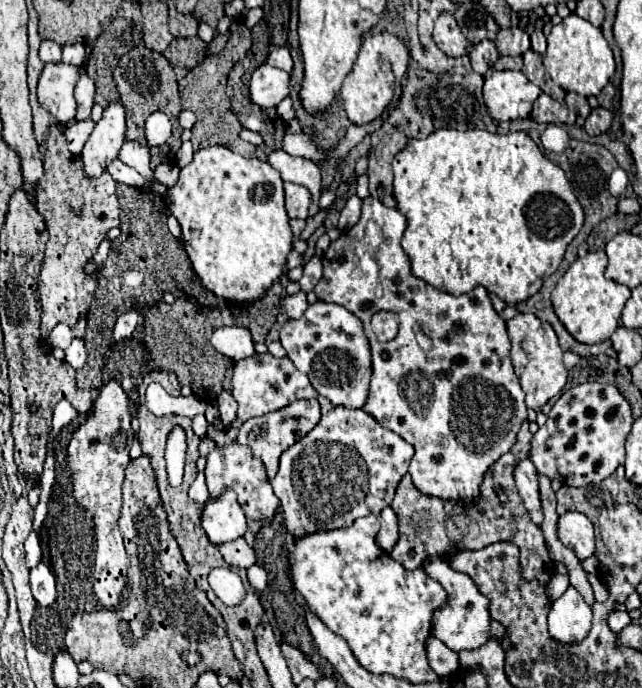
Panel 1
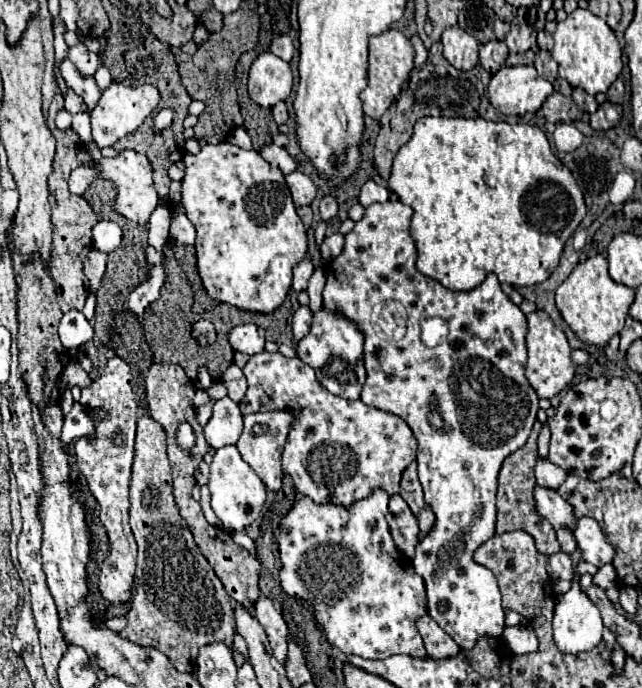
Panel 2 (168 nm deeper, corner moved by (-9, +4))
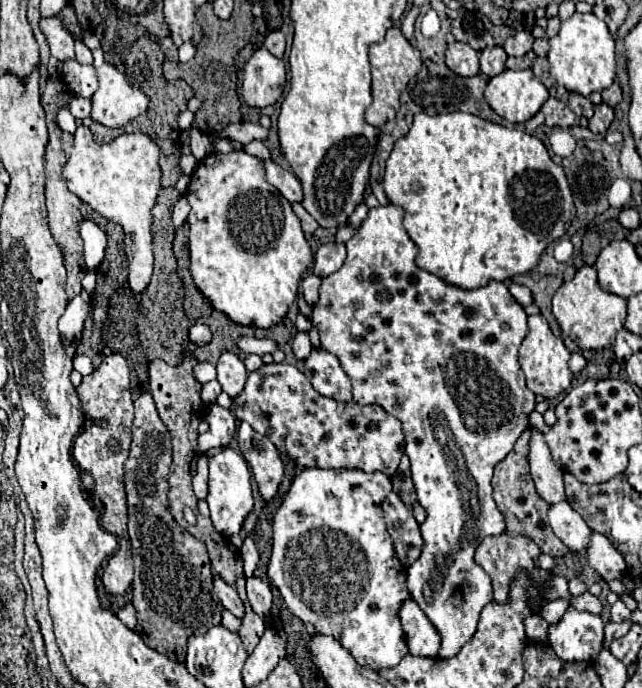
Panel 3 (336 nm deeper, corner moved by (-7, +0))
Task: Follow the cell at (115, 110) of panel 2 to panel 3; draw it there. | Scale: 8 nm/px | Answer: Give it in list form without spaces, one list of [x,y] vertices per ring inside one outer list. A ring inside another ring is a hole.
[[[95,49],[93,57],[95,57],[95,71],[99,77],[99,89],[91,97],[91,103],[93,103],[91,117],[93,117],[93,121],[99,121],[107,127],[123,127],[127,121],[135,119],[139,113],[143,113],[147,109],[149,97],[145,93],[141,93],[139,89],[133,89],[125,81],[125,75],[115,65],[111,65],[103,59],[103,49]]]

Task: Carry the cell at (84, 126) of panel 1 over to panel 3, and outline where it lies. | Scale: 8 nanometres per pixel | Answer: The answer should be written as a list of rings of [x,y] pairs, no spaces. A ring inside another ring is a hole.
[[[77,61],[63,63],[63,79],[71,85],[71,91],[79,97],[91,99],[97,89],[97,75],[93,65],[81,65]]]

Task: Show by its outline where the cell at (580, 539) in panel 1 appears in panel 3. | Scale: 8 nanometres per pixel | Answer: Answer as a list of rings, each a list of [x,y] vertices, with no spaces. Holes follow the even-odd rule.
[[[593,533],[591,535],[591,545],[587,549],[589,553],[589,563],[591,567],[605,579],[605,581],[613,581],[613,579],[623,579],[625,575],[625,559],[621,555],[621,551],[601,533]]]

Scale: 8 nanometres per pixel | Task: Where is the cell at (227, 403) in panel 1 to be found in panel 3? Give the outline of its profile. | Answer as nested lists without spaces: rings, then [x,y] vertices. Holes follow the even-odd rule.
[[[221,353],[219,363],[217,363],[217,381],[221,383],[223,391],[229,397],[235,397],[243,391],[245,381],[247,381],[247,369],[243,365],[243,361],[235,355],[235,353]]]

